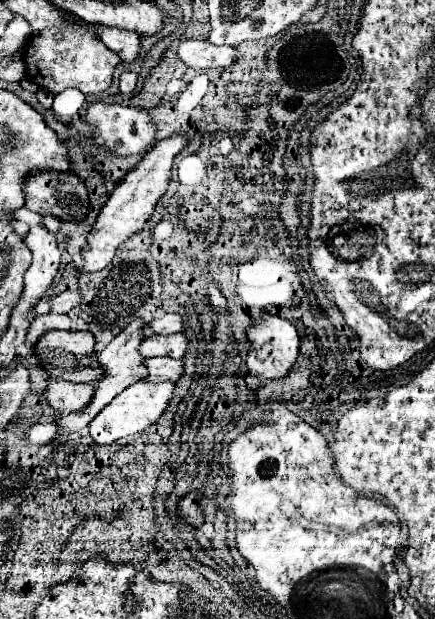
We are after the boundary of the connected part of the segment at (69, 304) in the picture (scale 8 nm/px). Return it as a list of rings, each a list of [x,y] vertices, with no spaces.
[[[60,292],[50,296],[50,312],[70,312],[74,306],[80,304],[80,294],[78,292]]]

